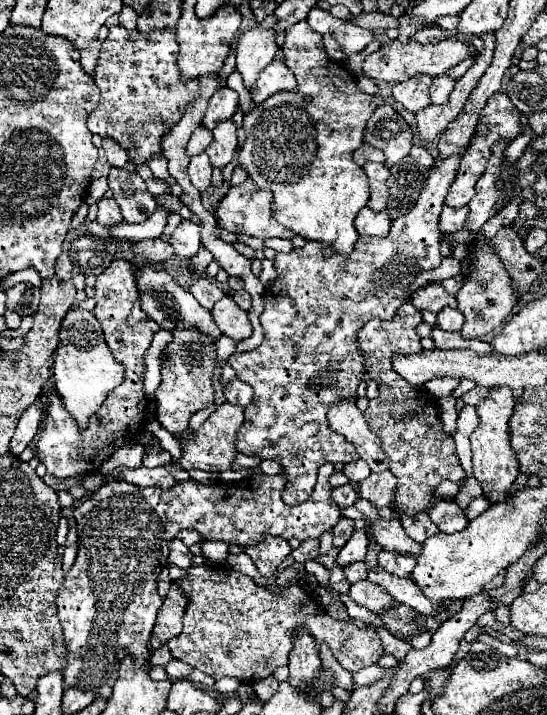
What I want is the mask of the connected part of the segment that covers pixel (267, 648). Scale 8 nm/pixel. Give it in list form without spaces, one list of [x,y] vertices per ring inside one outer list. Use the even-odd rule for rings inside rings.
[[[190,566],[188,568],[188,578],[176,582],[184,594],[188,596],[190,604],[184,614],[184,630],[180,636],[172,638],[168,642],[172,656],[182,660],[184,664],[190,664],[192,668],[202,670],[204,674],[214,676],[216,680],[224,676],[234,676],[244,682],[258,682],[266,676],[272,676],[278,666],[288,664],[288,654],[292,650],[292,632],[296,626],[304,626],[314,634],[316,644],[320,646],[326,642],[336,656],[336,660],[348,670],[356,672],[364,666],[376,664],[384,656],[384,648],[380,642],[380,636],[374,626],[358,628],[352,622],[342,622],[334,620],[332,616],[326,614],[326,610],[316,602],[316,596],[310,590],[304,590],[298,582],[286,586],[280,590],[280,594],[272,594],[268,588],[258,588],[256,582],[250,576],[244,576],[236,570],[230,568],[206,568],[206,566]]]

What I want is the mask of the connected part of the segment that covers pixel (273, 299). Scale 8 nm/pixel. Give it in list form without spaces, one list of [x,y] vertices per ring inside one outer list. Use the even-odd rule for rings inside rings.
[[[462,156],[446,158],[442,164],[430,170],[426,188],[422,190],[416,206],[410,210],[410,214],[398,216],[392,222],[392,230],[386,238],[358,236],[354,252],[348,256],[336,254],[336,250],[328,250],[328,246],[320,246],[320,242],[306,242],[304,248],[294,248],[290,254],[278,252],[274,258],[278,278],[266,290],[264,312],[260,314],[260,324],[266,332],[266,338],[256,350],[232,354],[228,358],[228,364],[236,370],[238,378],[254,388],[254,400],[246,408],[244,424],[236,434],[236,450],[248,456],[258,456],[260,460],[276,460],[284,468],[288,482],[282,500],[290,506],[302,504],[310,498],[316,484],[316,472],[322,464],[348,464],[358,460],[356,448],[346,442],[344,436],[330,430],[326,412],[336,400],[356,394],[356,386],[364,376],[364,356],[356,348],[358,330],[372,318],[392,318],[396,310],[406,302],[404,290],[414,282],[416,274],[440,266],[442,256],[438,250],[438,220],[460,160]]]

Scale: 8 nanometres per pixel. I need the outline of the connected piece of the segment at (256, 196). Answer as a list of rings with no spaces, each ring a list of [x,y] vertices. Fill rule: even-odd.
[[[248,178],[244,184],[240,186],[232,186],[226,196],[220,200],[214,216],[218,220],[216,228],[224,228],[228,232],[234,232],[234,234],[248,234],[248,236],[256,236],[256,238],[286,238],[286,240],[292,240],[292,230],[280,226],[274,218],[272,218],[272,212],[270,212],[270,204],[272,204],[272,192],[270,190],[264,190],[264,188],[258,188],[256,182],[252,182],[252,178]]]

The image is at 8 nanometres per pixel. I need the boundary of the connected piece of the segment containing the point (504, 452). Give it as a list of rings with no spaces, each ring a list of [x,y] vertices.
[[[496,386],[488,390],[488,398],[478,402],[478,426],[470,434],[472,442],[472,464],[474,464],[474,478],[482,484],[482,490],[490,502],[504,502],[508,500],[508,490],[512,488],[516,476],[518,476],[518,458],[516,452],[510,446],[510,434],[508,434],[508,420],[512,418],[514,410],[514,394],[506,386]]]

